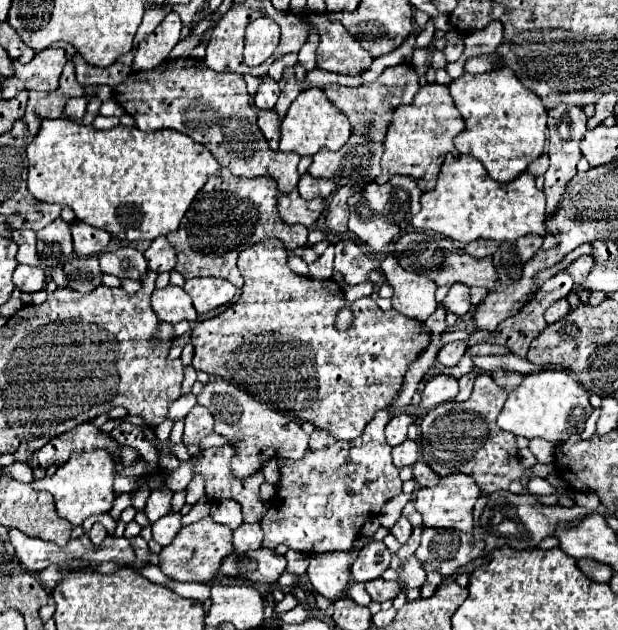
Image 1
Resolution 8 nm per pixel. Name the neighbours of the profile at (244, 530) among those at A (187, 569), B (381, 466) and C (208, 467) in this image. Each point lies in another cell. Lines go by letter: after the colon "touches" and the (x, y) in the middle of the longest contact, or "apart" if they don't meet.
A: touches (232, 542)
B: touches (263, 533)
C: touches (251, 523)

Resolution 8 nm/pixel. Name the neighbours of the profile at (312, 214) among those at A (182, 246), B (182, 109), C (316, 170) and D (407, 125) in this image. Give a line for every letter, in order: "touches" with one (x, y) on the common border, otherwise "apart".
A: touches (282, 219)
B: touches (288, 193)
C: apart
D: apart

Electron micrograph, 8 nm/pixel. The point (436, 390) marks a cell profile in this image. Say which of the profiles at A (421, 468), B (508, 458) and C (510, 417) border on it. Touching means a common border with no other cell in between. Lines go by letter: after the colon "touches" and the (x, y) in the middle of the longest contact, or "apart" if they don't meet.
A: apart
B: touches (438, 405)
C: apart

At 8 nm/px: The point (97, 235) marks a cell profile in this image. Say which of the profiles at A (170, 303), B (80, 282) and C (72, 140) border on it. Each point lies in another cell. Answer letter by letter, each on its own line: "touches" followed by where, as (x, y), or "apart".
A: apart
B: touches (86, 256)
C: touches (95, 227)

